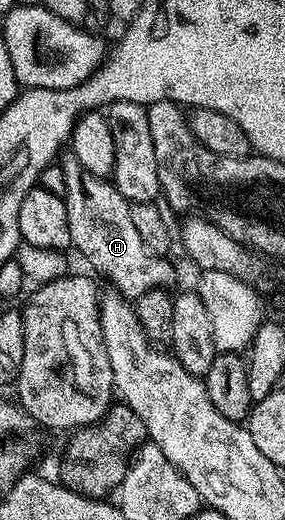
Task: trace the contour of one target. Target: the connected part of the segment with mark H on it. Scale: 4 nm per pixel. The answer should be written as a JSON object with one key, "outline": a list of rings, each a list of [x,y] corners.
{"outline":[[[72,154],[61,157],[66,183],[66,209],[71,245],[95,268],[111,280],[113,287],[127,298],[146,292],[166,290],[174,280],[174,268],[165,256],[157,256],[140,238],[132,222],[130,201],[123,198],[107,177],[97,176],[84,168]]]}

